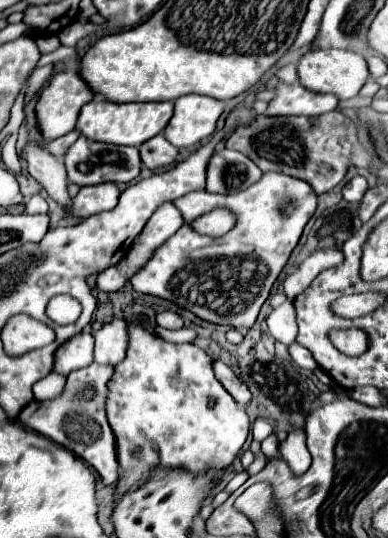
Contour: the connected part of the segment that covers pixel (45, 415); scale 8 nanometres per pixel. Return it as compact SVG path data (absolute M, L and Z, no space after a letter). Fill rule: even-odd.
M89 364L81 370L75 370L69 374L65 390L59 398L55 400L33 400L29 406L25 406L25 410L21 410L19 414L19 422L37 432L43 434L47 438L51 438L53 442L65 446L67 450L71 450L73 454L77 454L81 460L85 460L89 466L93 466L99 476L103 478L103 482L107 486L115 484L119 478L119 466L117 466L117 456L115 456L115 438L113 432L109 428L107 422L107 414L105 414L105 394L107 394L107 380L111 378L113 368L111 366L103 366L103 364ZM83 388L93 388L93 398L91 400L83 400L81 392ZM81 438L91 438L91 442L81 440Z

